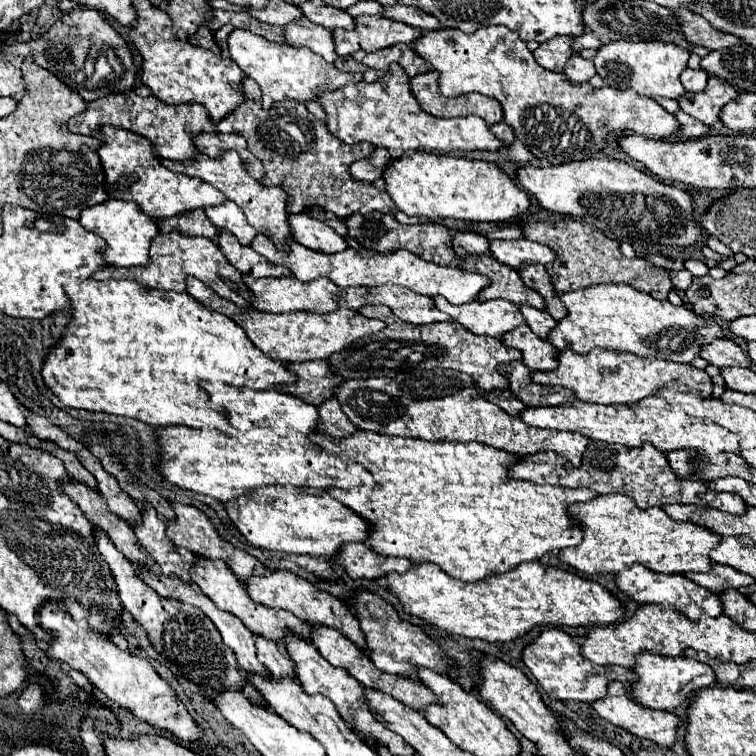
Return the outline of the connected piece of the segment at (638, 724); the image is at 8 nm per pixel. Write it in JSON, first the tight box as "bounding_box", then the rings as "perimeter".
{"bounding_box":[591,682,681,746],"perimeter":[[[611,682],[607,696],[603,700],[593,702],[591,706],[595,708],[595,712],[601,718],[605,718],[607,722],[611,722],[615,726],[625,728],[627,732],[631,732],[631,734],[635,734],[639,738],[657,742],[661,746],[673,746],[675,740],[677,740],[677,728],[681,726],[681,718],[677,714],[673,714],[673,712],[661,712],[661,710],[651,710],[647,706],[641,706],[639,702],[635,702],[633,698],[629,698],[627,690],[629,690],[627,684],[623,684],[623,682]]]}

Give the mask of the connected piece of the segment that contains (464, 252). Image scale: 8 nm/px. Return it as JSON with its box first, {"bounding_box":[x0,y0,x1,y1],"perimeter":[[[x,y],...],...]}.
{"bounding_box":[453,232,489,256],"perimeter":[[[455,232],[453,234],[453,248],[457,256],[469,256],[469,254],[489,254],[489,240],[481,234],[471,232]]]}

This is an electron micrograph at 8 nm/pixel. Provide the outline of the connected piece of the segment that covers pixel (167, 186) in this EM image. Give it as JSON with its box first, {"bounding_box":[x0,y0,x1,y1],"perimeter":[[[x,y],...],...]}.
{"bounding_box":[97,126,225,218],"perimeter":[[[115,126],[101,128],[103,144],[97,150],[105,176],[107,176],[107,192],[111,198],[119,200],[133,200],[139,208],[151,218],[169,218],[187,214],[193,210],[205,210],[209,206],[221,206],[225,202],[225,194],[217,188],[201,182],[199,178],[191,178],[185,174],[175,174],[161,166],[161,158],[155,154],[153,144],[131,130],[121,130]]]}

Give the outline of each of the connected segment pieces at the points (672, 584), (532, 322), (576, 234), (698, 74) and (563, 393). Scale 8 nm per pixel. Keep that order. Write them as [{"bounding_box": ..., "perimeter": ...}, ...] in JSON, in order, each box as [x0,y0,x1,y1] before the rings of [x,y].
[{"bounding_box":[615,564,723,620],"perimeter":[[[633,564],[629,566],[627,570],[619,572],[615,576],[615,582],[619,586],[619,590],[627,596],[631,596],[633,600],[641,602],[641,604],[671,604],[673,608],[677,608],[681,614],[689,616],[691,620],[697,620],[697,618],[717,618],[721,612],[723,612],[723,606],[721,606],[721,596],[711,592],[711,590],[705,590],[703,586],[697,586],[693,580],[681,576],[681,574],[673,574],[673,576],[667,576],[667,574],[657,574],[657,572],[651,572],[649,568],[641,566],[641,564]]]},{"bounding_box":[521,306,557,340],"perimeter":[[[521,306],[521,312],[523,312],[529,328],[543,340],[547,340],[549,330],[553,330],[553,326],[557,326],[557,320],[549,312],[541,312],[533,306]]]},{"bounding_box":[525,220,671,300],"perimeter":[[[559,220],[559,222],[529,222],[525,228],[525,238],[535,240],[541,244],[547,244],[551,250],[557,252],[557,260],[549,264],[547,272],[553,280],[555,290],[559,292],[571,292],[571,290],[583,290],[597,284],[629,284],[635,286],[641,292],[647,292],[649,296],[657,300],[667,300],[671,284],[671,270],[655,266],[653,262],[645,258],[625,258],[619,252],[617,240],[607,238],[601,230],[583,224],[579,220]]]},{"bounding_box":[681,68,709,94],"perimeter":[[[687,68],[687,70],[681,74],[681,84],[685,86],[687,92],[697,94],[699,90],[705,90],[707,78],[709,78],[709,74],[705,74],[705,70],[691,70],[691,68]]]},{"bounding_box":[499,362,575,408],"perimeter":[[[511,362],[501,364],[499,372],[509,380],[509,390],[527,406],[539,408],[539,406],[557,406],[563,402],[573,402],[575,396],[569,394],[569,390],[559,386],[537,386],[531,380],[531,370],[523,362]]]}]

